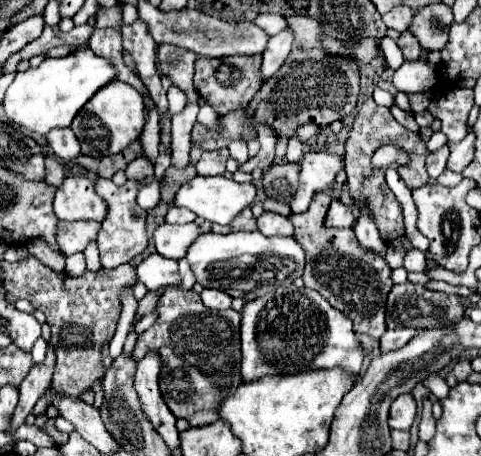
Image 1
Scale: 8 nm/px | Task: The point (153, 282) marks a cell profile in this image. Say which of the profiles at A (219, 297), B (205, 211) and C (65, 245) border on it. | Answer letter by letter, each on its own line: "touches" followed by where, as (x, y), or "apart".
A: apart
B: apart
C: apart

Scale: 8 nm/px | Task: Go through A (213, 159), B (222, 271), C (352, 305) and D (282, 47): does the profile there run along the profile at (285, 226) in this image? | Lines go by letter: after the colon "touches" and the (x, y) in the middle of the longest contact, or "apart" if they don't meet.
A: apart
B: touches (274, 235)
C: touches (292, 225)
D: apart

